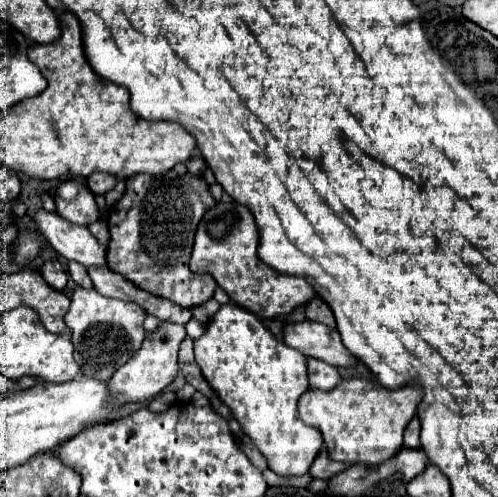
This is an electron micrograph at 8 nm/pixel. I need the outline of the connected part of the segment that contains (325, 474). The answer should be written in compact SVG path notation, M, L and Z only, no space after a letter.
M321 449L319 455L317 455L317 459L313 461L313 465L309 469L309 475L317 477L317 479L329 479L333 473L337 475L339 471L343 471L347 467L349 467L347 463L335 463L335 461L331 461L329 455L327 455L327 451Z

